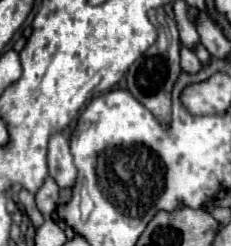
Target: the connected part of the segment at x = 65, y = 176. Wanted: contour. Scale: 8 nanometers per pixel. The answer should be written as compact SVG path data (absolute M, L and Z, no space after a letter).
M52 134L50 136L50 148L48 148L48 174L56 180L60 188L72 188L76 180L76 166L72 162L70 154L70 142L64 134Z

